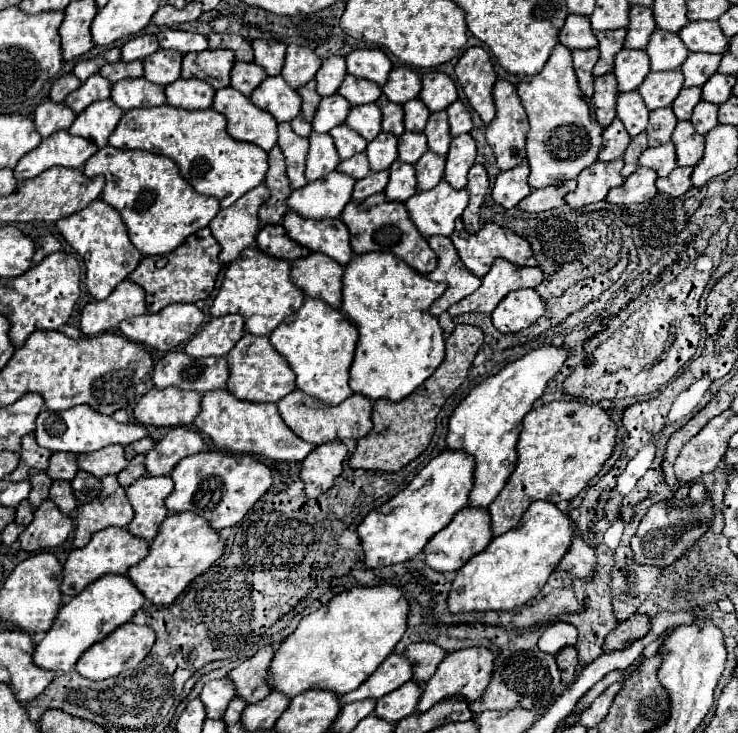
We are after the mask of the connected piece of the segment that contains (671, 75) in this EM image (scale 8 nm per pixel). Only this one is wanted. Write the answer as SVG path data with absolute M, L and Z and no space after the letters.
M679 69L677 71L651 71L637 91L641 93L649 109L659 109L659 107L669 107L679 95L681 87L683 87L683 73Z

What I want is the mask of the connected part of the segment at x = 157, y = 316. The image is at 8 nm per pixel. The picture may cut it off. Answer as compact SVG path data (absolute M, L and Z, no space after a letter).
M173 303L165 309L161 309L159 313L145 313L145 315L129 317L129 319L121 321L119 331L135 343L143 343L143 345L155 347L159 351L171 351L171 349L177 349L181 343L189 341L197 333L197 329L203 325L203 319L205 319L205 315L201 313L201 309L197 305Z

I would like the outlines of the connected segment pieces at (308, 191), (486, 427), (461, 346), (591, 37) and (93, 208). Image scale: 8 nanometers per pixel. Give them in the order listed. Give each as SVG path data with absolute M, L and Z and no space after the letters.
M333 171L297 191L291 193L287 205L295 213L307 219L329 219L329 217L339 217L343 207L349 203L355 179L341 173Z
M539 347L525 357L521 357L515 363L509 363L505 369L501 369L497 375L485 379L481 385L477 385L453 411L449 419L449 431L447 431L447 447L449 449L465 449L475 457L475 485L469 495L469 507L487 507L499 491L505 487L509 475L515 471L517 463L517 437L521 433L523 417L533 409L533 403L543 395L547 383L559 373L561 365L569 359L571 351L567 347Z
M457 325L453 333L447 339L447 355L445 361L437 367L433 377L421 385L421 389L413 391L405 401L393 403L393 401L375 401L373 403L373 429L359 439L355 453L349 459L349 465L353 469L373 469L373 471L399 471L407 463L411 463L415 457L419 457L433 433L435 433L435 417L441 411L447 397L455 393L455 389L465 381L467 371L473 363L473 357L483 345L483 331L475 325Z
M569 15L565 19L565 27L559 33L559 41L571 51L597 47L597 37L589 25L589 19L583 15Z
M97 199L89 205L89 209L83 209L71 217L63 217L57 221L57 229L59 233L67 239L67 243L81 255L81 259L85 261L85 271L87 271L87 289L89 293L95 297L95 299L107 299L113 289L129 277L129 273L139 265L141 261L141 253L133 247L133 243L129 241L129 235L127 235L127 227L121 219L121 215L111 207L107 205L103 199Z

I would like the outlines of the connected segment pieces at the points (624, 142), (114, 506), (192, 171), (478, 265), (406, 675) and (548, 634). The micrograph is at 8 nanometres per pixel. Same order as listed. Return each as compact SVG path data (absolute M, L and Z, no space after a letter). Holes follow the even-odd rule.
M613 119L613 123L603 131L603 147L599 151L599 161L613 161L623 157L629 143L631 137L625 131L623 123L619 119Z
M109 475L103 479L103 497L91 501L79 509L77 529L75 529L75 547L85 547L93 533L107 529L107 527L127 527L135 511L125 495L125 489L119 485L117 475ZM113 491L113 493L105 493Z
M159 105L159 107L149 107L149 109L143 107L143 109L125 111L117 129L111 133L107 143L117 149L143 149L143 151L155 151L155 153L167 155L169 159L173 159L179 165L181 177L197 193L213 195L219 199L221 207L229 207L241 195L245 195L247 191L251 191L253 187L263 183L263 177L265 177L269 165L267 165L267 153L261 147L229 137L225 127L227 127L227 119L221 113L217 113L215 109L189 111L189 109L179 109L179 107L171 107L171 105Z
M457 221L455 231L451 235L451 241L457 247L457 253L459 253L461 261L477 277L485 277L487 271L491 269L493 261L499 259L499 257L509 261L509 263L513 263L513 265L519 265L519 267L535 267L537 265L537 261L535 261L535 257L531 253L531 247L529 247L529 243L523 237L519 237L517 233L513 233L509 229L503 229L503 227L499 227L497 223L491 223L491 221L485 223L477 233L467 233L463 223Z
M391 653L363 685L359 685L351 693L345 693L341 697L341 701L343 703L353 703L353 701L367 699L367 697L379 699L379 697L383 697L383 695L399 689L411 677L413 677L413 665L411 665L411 661L405 655Z
M553 623L539 637L539 649L551 655L555 655L561 647L575 643L577 643L577 629L571 623Z

